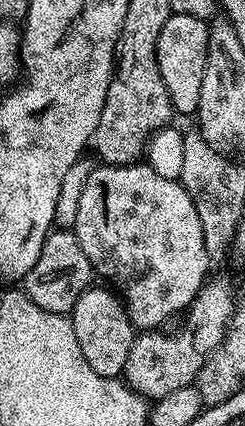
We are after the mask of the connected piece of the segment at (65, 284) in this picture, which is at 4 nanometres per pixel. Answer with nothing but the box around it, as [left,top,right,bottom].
[24,229,96,315]

